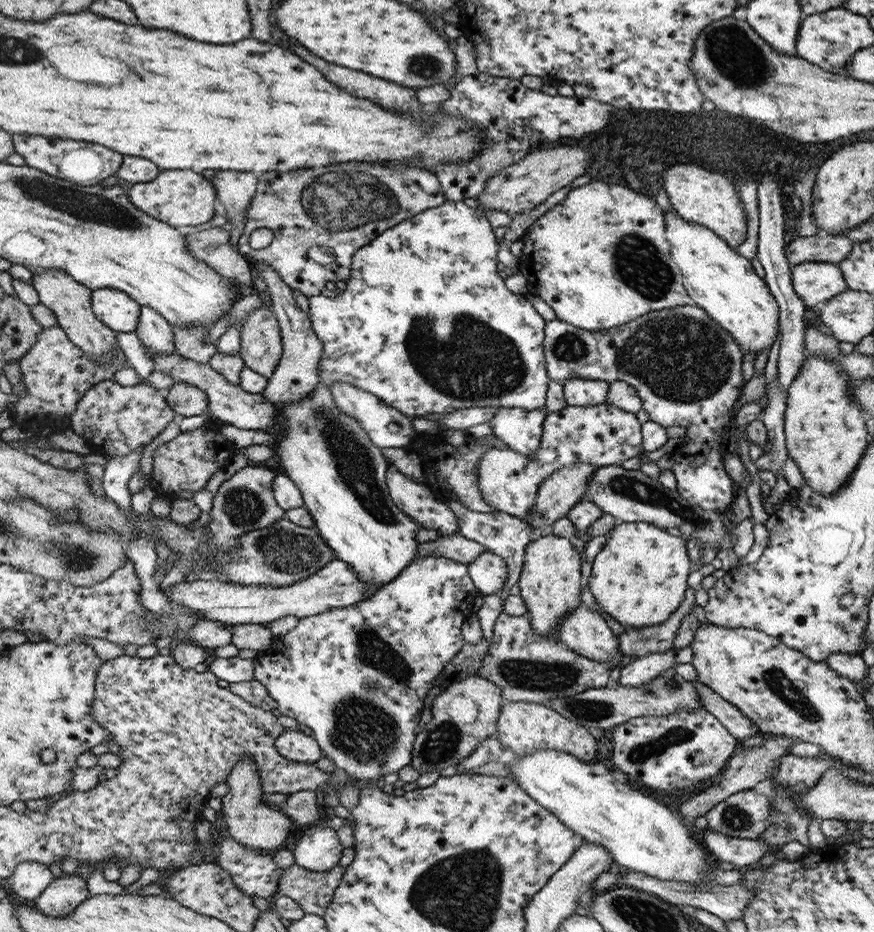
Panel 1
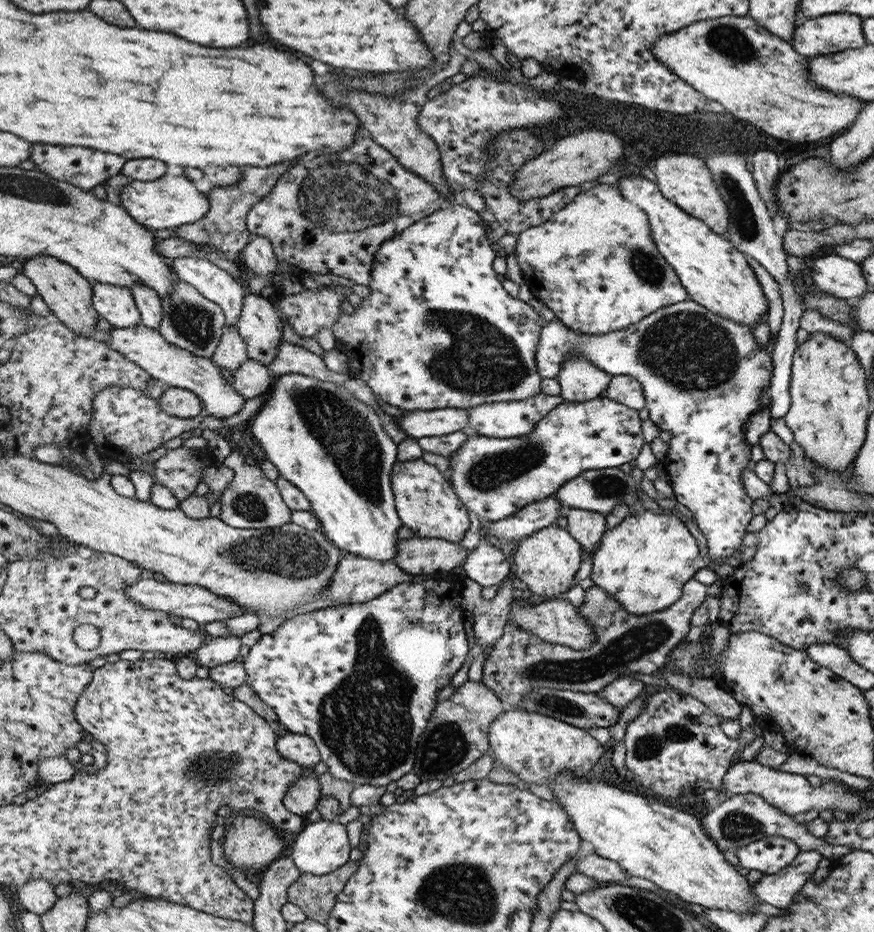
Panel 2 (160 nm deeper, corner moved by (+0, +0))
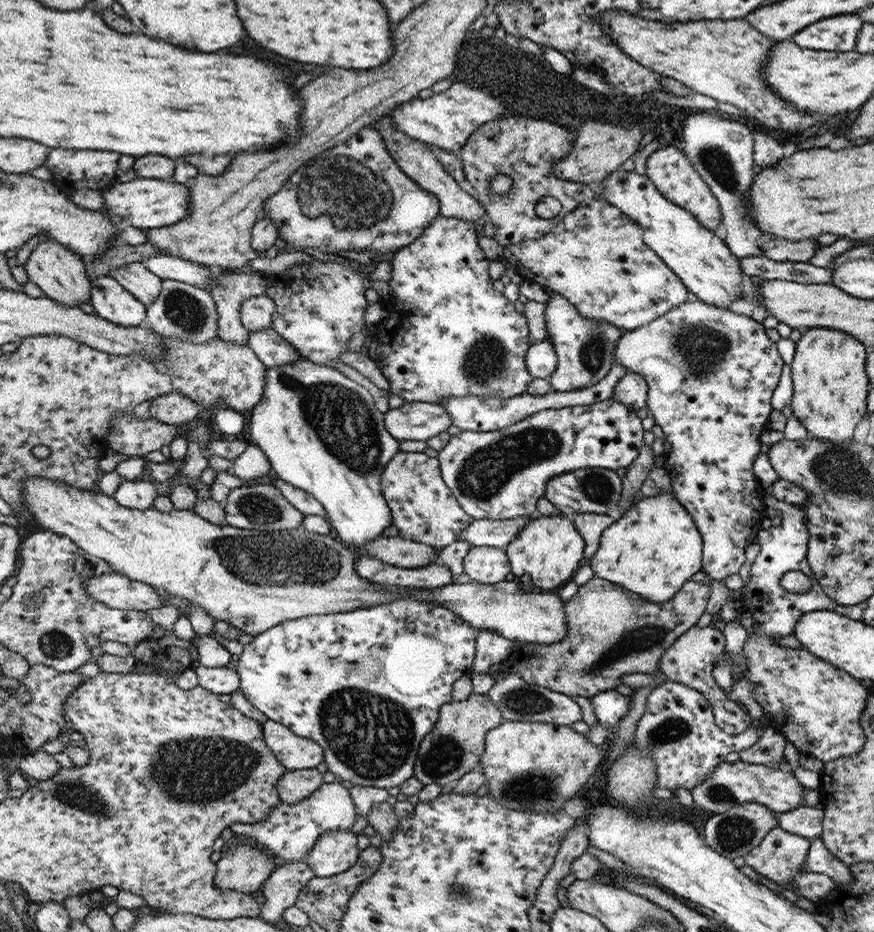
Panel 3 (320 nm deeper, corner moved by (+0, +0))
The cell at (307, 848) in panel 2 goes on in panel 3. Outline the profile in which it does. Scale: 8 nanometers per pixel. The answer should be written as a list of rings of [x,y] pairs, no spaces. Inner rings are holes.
[[[329,831],[320,836],[303,861],[311,866],[316,877],[329,877],[354,867],[360,851],[356,836],[350,831]]]

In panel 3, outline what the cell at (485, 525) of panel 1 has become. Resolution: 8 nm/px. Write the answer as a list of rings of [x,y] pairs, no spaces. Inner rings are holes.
[[[480,630],[476,643],[476,660],[473,668],[476,674],[490,672],[493,664],[502,663],[513,651],[515,641],[504,638],[493,630]]]

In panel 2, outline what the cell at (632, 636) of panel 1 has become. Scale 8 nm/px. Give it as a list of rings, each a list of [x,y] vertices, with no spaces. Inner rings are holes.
[[[692,578],[683,588],[682,598],[673,607],[646,616],[634,616],[611,593],[594,585],[586,590],[584,603],[579,610],[595,626],[598,643],[584,650],[552,644],[508,620],[501,639],[493,645],[492,652],[485,660],[481,682],[494,690],[507,708],[516,708],[522,697],[528,696],[536,688],[599,694],[627,673],[652,675],[667,663],[674,648],[685,640],[693,626],[694,612],[715,590]]]

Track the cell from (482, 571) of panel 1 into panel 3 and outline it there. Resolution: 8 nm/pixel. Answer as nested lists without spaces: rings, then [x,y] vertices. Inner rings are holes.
[[[473,547],[464,558],[464,574],[469,581],[479,584],[503,583],[511,572],[510,558],[504,549]]]

